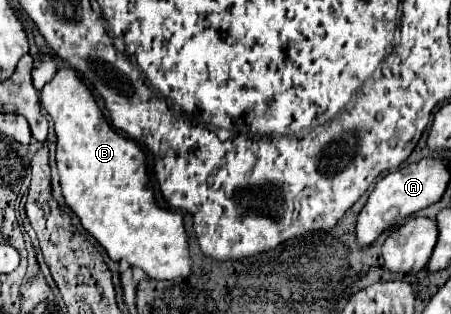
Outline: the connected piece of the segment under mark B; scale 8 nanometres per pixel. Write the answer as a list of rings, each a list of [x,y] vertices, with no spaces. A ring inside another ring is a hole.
[[[59,69],[41,89],[39,99],[55,123],[57,169],[65,203],[79,217],[83,229],[105,247],[115,263],[125,259],[153,279],[187,277],[191,259],[183,215],[157,207],[141,147],[111,127],[73,69]]]

